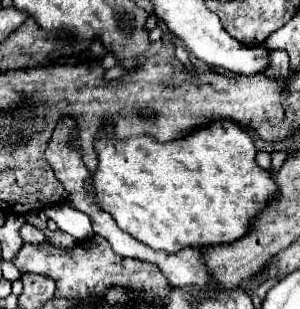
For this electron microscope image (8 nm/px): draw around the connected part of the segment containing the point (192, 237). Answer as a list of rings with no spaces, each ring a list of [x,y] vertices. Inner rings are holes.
[[[219,121],[205,131],[199,129],[171,143],[159,143],[145,135],[121,141],[115,139],[109,129],[103,129],[95,139],[95,149],[99,151],[99,167],[87,181],[87,189],[95,191],[99,207],[107,211],[123,231],[155,251],[175,253],[187,247],[203,249],[219,243],[233,243],[251,231],[253,221],[271,201],[279,199],[273,173],[257,165],[253,139],[235,123]]]

